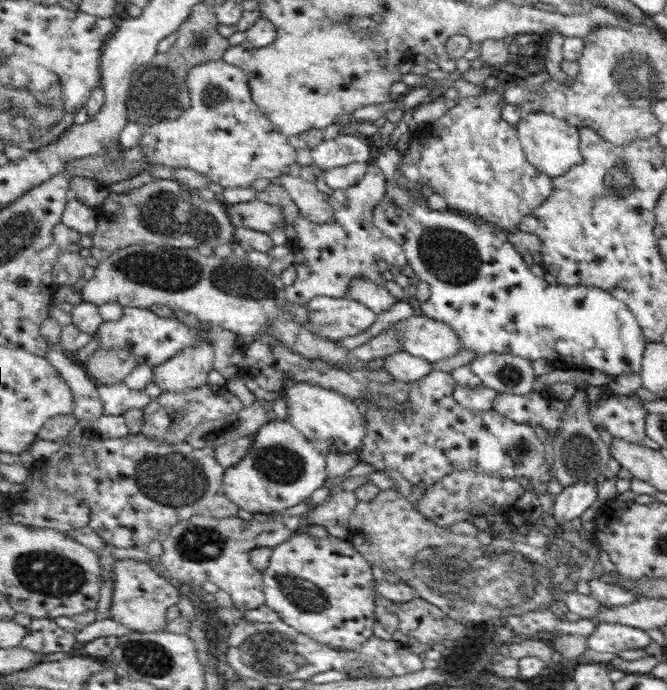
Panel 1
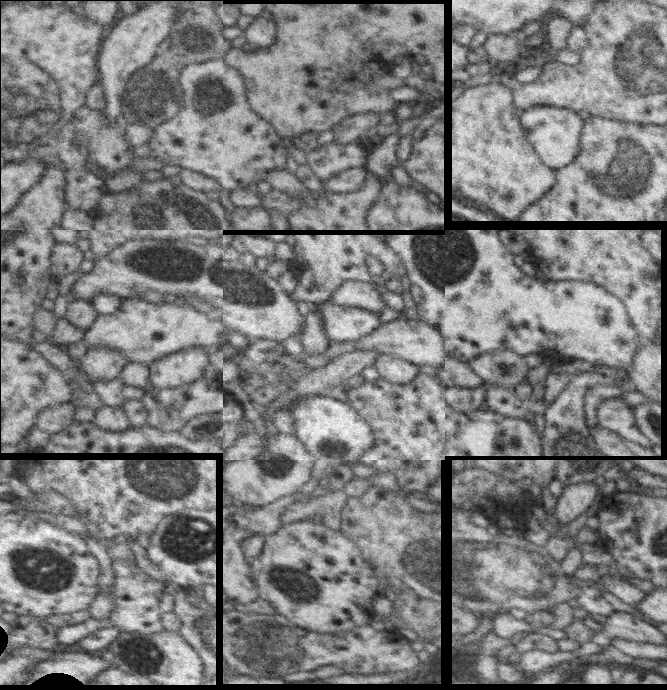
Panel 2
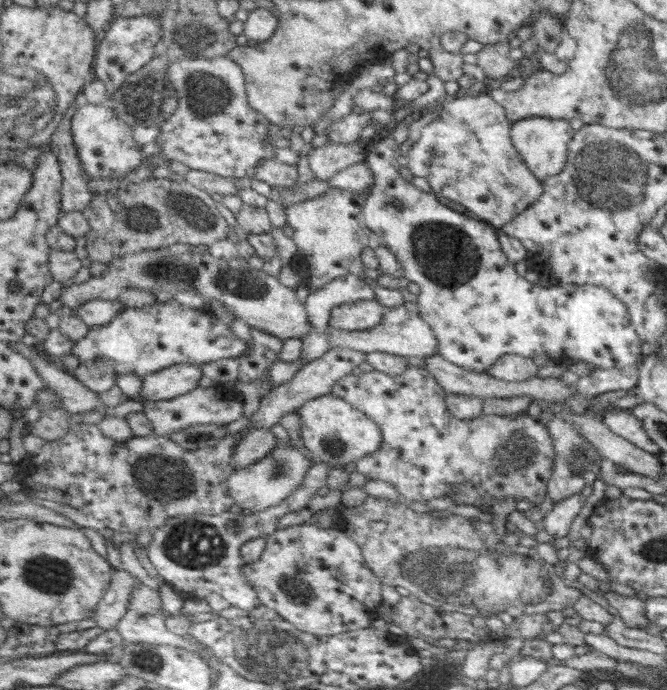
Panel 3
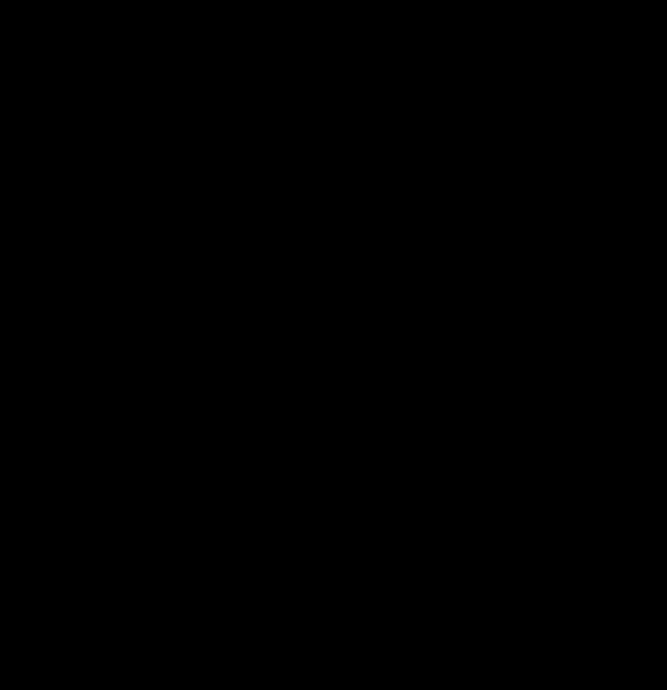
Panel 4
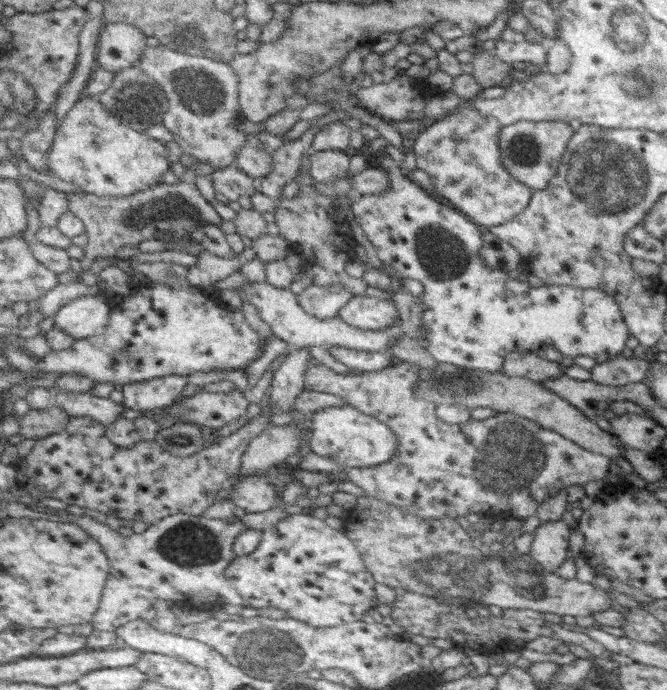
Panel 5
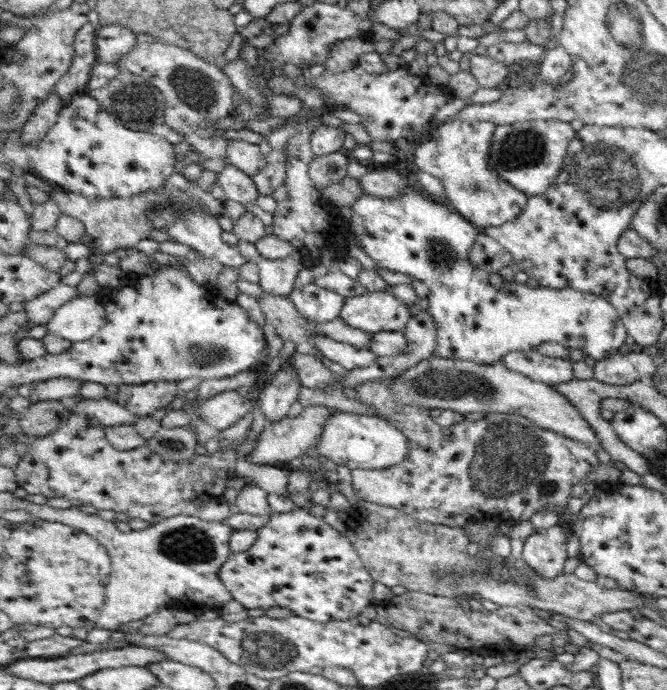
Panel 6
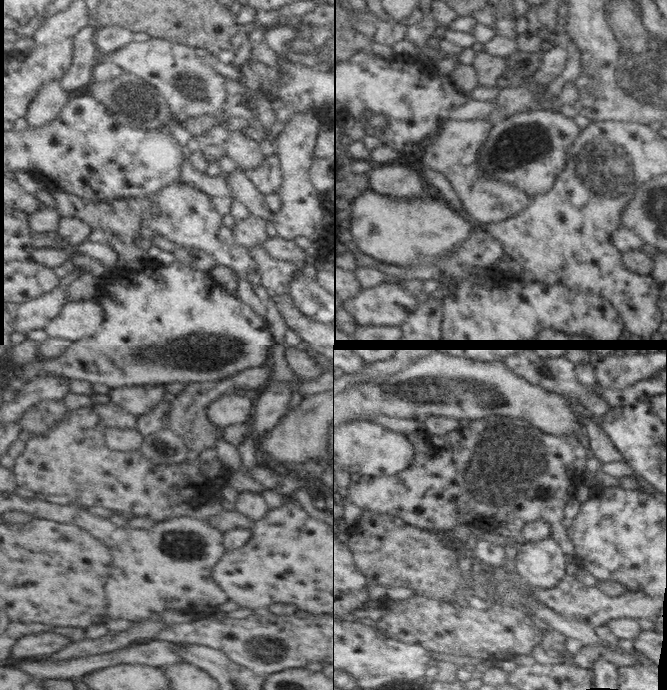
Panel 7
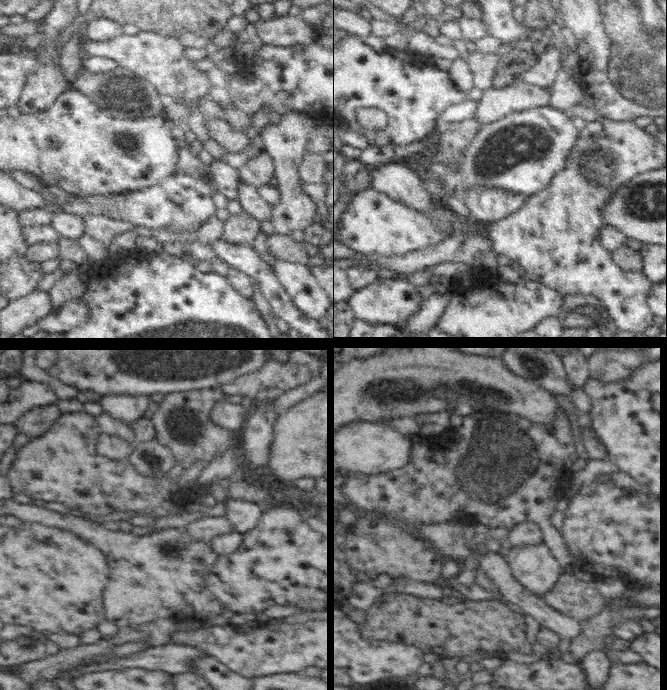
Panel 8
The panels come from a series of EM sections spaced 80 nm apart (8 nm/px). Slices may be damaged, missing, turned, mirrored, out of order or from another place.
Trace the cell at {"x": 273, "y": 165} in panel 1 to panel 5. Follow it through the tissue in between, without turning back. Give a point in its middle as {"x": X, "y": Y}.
{"x": 203, "y": 93}

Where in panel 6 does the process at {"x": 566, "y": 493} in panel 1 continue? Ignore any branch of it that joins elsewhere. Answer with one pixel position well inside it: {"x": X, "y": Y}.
{"x": 545, "y": 551}

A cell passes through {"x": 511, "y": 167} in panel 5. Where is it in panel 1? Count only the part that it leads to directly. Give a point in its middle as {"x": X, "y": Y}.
{"x": 553, "y": 146}

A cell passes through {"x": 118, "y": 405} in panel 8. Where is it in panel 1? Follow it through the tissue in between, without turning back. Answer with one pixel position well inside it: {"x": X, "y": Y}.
{"x": 190, "y": 369}

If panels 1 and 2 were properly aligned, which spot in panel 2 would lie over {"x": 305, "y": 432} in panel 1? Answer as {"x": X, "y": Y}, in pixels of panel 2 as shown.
{"x": 304, "y": 437}

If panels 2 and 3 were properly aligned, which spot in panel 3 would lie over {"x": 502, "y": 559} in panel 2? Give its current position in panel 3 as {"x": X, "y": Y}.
{"x": 496, "y": 566}

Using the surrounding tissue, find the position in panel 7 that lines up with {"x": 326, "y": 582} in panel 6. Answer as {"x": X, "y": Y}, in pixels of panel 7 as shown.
{"x": 325, "y": 581}

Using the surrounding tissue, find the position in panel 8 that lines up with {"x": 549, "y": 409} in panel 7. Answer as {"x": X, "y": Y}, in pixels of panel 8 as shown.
{"x": 542, "y": 406}

